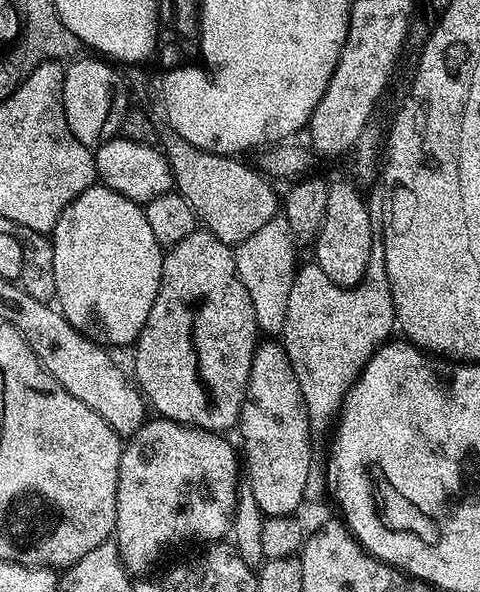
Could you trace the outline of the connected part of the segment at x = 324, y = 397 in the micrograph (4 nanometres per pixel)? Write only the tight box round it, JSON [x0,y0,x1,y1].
[280,189,395,434]

